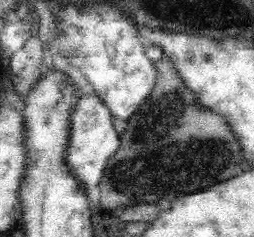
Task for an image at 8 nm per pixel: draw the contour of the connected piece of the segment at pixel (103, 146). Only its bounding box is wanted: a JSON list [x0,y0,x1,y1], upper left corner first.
[65,91,120,189]

